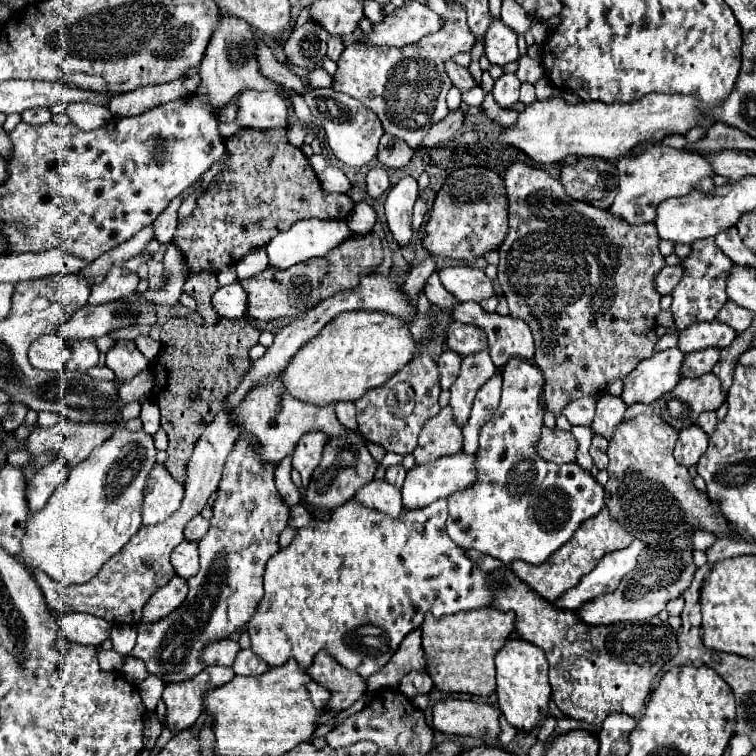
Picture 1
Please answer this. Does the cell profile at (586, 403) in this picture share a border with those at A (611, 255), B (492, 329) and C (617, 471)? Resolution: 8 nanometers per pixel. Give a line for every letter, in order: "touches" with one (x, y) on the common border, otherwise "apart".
A: touches (577, 399)
B: apart
C: apart

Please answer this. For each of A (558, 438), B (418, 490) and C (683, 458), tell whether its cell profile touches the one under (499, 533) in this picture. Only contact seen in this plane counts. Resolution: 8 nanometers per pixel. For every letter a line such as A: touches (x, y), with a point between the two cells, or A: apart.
A: touches (550, 461)
B: touches (471, 484)
C: apart

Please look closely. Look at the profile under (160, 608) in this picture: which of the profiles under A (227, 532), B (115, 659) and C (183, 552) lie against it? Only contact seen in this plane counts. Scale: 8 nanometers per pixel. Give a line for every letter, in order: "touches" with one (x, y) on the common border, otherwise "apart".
A: touches (173, 610)
B: apart
C: touches (180, 576)

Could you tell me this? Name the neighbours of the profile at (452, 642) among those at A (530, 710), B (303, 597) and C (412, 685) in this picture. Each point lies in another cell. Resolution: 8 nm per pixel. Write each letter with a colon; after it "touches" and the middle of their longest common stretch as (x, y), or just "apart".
A: touches (494, 663)
B: touches (450, 613)
C: touches (429, 677)

